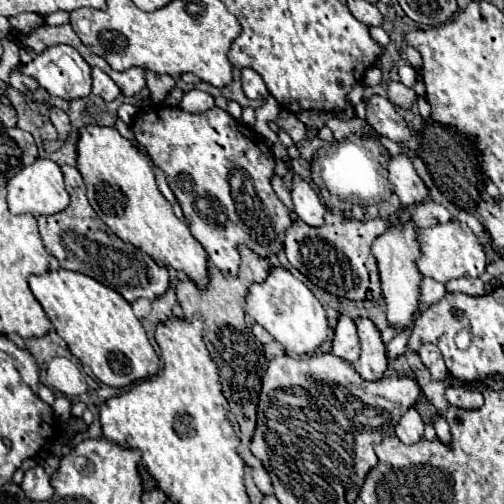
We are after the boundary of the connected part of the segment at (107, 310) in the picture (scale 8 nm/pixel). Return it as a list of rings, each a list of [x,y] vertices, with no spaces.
[[[59,268],[55,272],[47,272],[41,276],[31,276],[29,278],[29,288],[37,302],[43,306],[45,314],[49,316],[53,328],[57,334],[67,342],[69,350],[107,386],[129,386],[135,380],[149,378],[159,370],[159,358],[153,350],[153,346],[147,340],[147,334],[141,326],[141,322],[135,318],[131,304],[117,294],[115,290],[99,284],[91,276],[85,276],[81,272],[71,272],[65,268]]]

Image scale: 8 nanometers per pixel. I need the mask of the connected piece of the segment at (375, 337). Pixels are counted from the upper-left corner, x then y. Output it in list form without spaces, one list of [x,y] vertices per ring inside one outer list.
[[[359,318],[355,320],[355,324],[361,342],[361,356],[353,364],[353,368],[365,380],[379,380],[387,370],[387,354],[381,332],[369,318]]]

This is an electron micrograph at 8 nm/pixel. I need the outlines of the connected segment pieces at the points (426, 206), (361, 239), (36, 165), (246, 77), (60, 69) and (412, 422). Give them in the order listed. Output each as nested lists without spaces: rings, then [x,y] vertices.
[[[433,200],[423,202],[423,204],[415,206],[415,210],[413,210],[413,222],[417,228],[431,228],[435,224],[445,224],[451,218],[453,218],[451,212],[443,204],[437,204]]]
[[[277,176],[273,178],[273,190],[279,196],[279,200],[287,206],[293,224],[285,230],[285,252],[287,252],[287,260],[291,262],[291,266],[295,266],[303,276],[307,276],[315,286],[335,294],[335,296],[343,296],[349,300],[371,300],[377,302],[381,300],[381,282],[379,282],[379,268],[375,262],[375,256],[371,254],[371,242],[375,238],[379,238],[379,234],[387,232],[387,222],[385,218],[369,218],[369,220],[353,220],[353,218],[345,218],[341,214],[335,214],[331,210],[325,212],[325,224],[321,228],[313,228],[307,226],[295,212],[293,212],[293,204],[291,204],[291,196],[289,190],[285,190],[285,186],[281,182],[277,182]]]
[[[37,158],[31,166],[23,168],[17,176],[13,176],[7,182],[7,204],[13,214],[31,214],[31,216],[43,216],[43,214],[57,214],[69,206],[69,194],[65,190],[63,170],[59,164],[55,164],[49,158]]]
[[[243,68],[241,82],[243,82],[243,92],[245,92],[247,98],[251,98],[251,100],[261,98],[263,100],[263,98],[269,96],[269,90],[267,90],[263,78],[255,70],[251,70],[251,68]]]
[[[57,44],[57,46],[47,48],[33,62],[23,66],[21,72],[35,78],[37,84],[45,88],[51,96],[59,96],[63,100],[85,98],[87,94],[91,94],[91,82],[93,82],[91,66],[81,58],[81,54],[73,46],[67,46],[67,44]]]
[[[409,408],[405,414],[401,414],[397,426],[395,426],[395,434],[399,436],[401,442],[405,444],[413,444],[419,442],[421,436],[424,435],[424,422],[419,416],[419,412],[415,408]]]

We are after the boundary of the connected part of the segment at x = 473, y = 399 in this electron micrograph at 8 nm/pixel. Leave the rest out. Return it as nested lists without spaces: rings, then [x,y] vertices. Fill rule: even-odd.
[[[447,386],[445,388],[445,398],[451,406],[457,408],[465,408],[465,410],[473,410],[479,408],[483,404],[483,396],[477,390],[469,390],[469,388],[461,388],[461,386]]]

